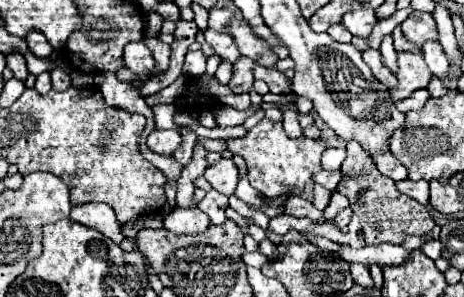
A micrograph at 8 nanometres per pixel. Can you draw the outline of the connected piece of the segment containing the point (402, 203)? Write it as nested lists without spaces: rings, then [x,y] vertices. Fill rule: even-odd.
[[[347,141],[347,159],[341,165],[341,175],[343,179],[337,191],[351,201],[353,209],[353,219],[349,223],[349,233],[347,233],[347,243],[351,247],[377,245],[385,241],[401,245],[405,233],[425,237],[435,227],[435,221],[429,215],[427,207],[397,191],[395,183],[377,171],[369,153],[359,143]],[[385,221],[401,221],[401,223],[385,223]]]

